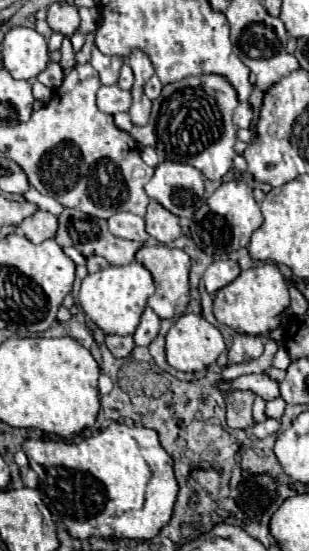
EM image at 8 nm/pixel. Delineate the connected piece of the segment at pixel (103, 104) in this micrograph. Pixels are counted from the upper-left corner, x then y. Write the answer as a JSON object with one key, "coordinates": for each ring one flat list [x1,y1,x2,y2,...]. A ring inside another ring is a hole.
{"coordinates":[[108,85,108,87,100,87,98,91,98,109,104,113,120,113,120,111,128,111,132,101,132,93,120,89,118,85]]}

